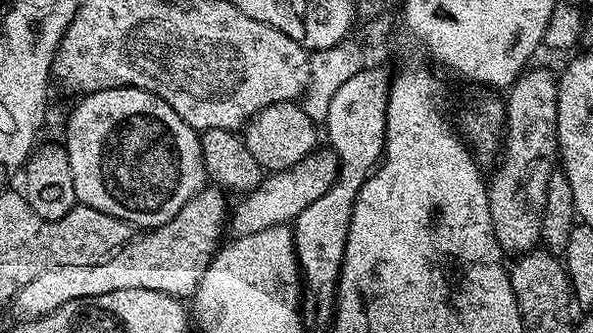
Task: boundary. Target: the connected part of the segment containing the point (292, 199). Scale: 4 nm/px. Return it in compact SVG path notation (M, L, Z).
M316 149L304 161L292 165L284 171L267 174L254 191L243 194L238 204L233 204L228 215L228 231L234 239L260 233L260 229L290 225L295 222L308 205L324 197L333 185L337 175L339 160L330 149Z

